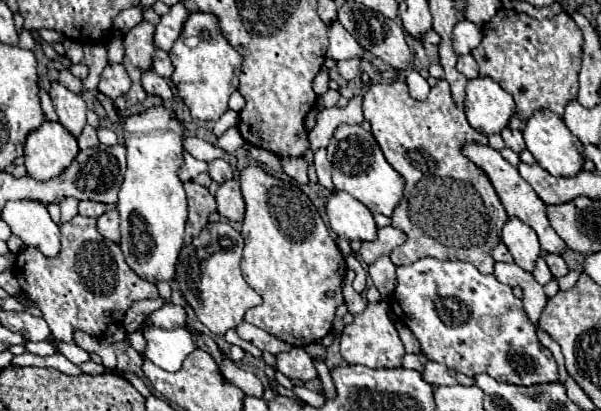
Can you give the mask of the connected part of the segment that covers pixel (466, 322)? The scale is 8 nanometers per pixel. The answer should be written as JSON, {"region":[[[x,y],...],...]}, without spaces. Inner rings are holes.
{"region":[[[423,258],[409,266],[399,266],[391,308],[395,316],[419,340],[421,352],[427,360],[445,364],[447,368],[467,376],[489,374],[495,380],[519,386],[533,386],[559,380],[557,362],[551,350],[547,350],[537,340],[535,328],[529,322],[521,300],[513,296],[511,286],[501,284],[493,274],[481,274],[469,262],[439,262],[437,258]]]}

